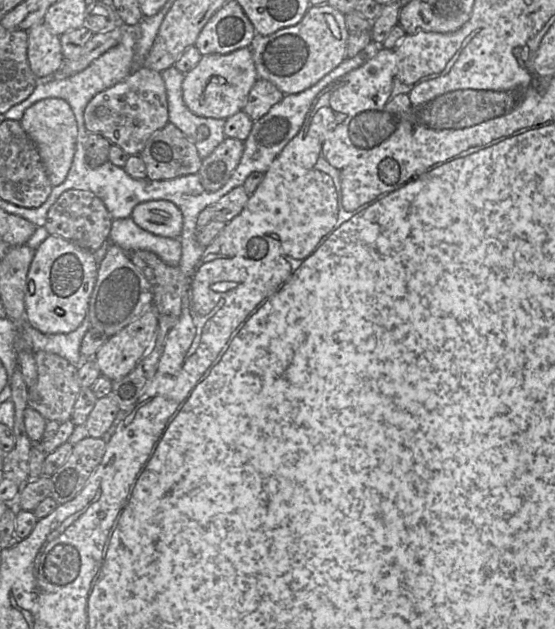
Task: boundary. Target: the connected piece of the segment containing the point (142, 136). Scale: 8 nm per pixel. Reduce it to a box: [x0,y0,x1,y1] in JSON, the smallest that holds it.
[84,67,169,156]

